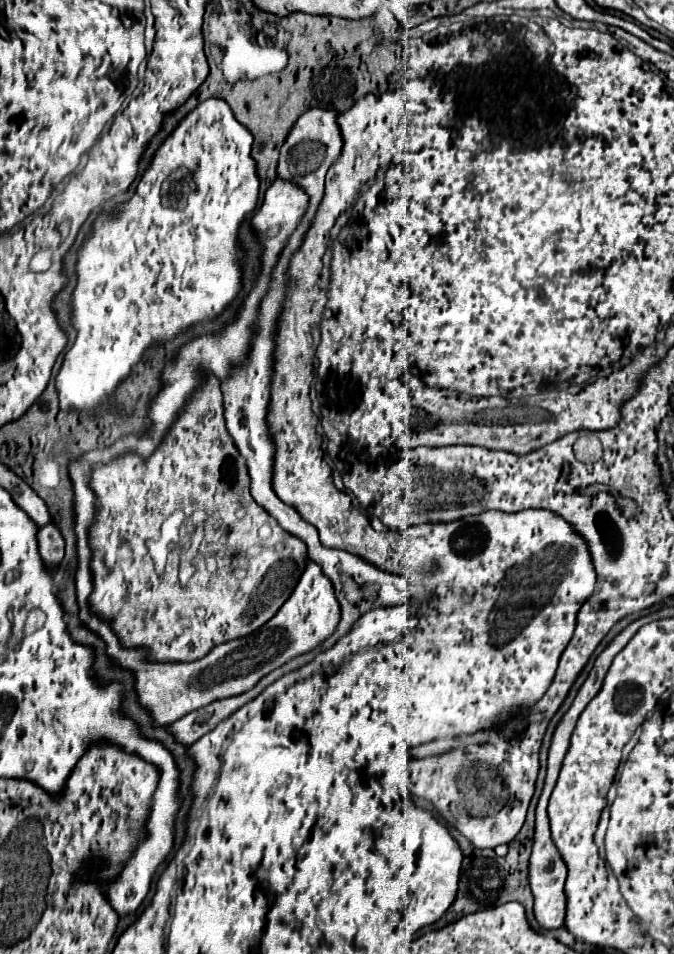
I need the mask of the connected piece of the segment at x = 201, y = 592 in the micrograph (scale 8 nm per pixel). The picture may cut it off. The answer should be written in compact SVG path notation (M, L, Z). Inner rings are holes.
M210 376L206 386L196 392L196 400L196 404L186 404L174 428L166 434L164 442L156 448L152 458L148 458L150 462L144 462L140 456L128 454L124 458L112 460L110 464L96 466L92 474L92 488L100 496L100 514L90 534L90 544L94 548L94 592L90 596L90 604L94 612L112 620L114 630L116 634L120 634L124 646L148 646L152 660L198 660L222 642L252 634L264 622L268 622L292 594L306 560L304 542L282 530L280 524L264 508L260 508L256 500L252 500L250 476L244 456L240 454L240 450L236 450L236 444L232 442L228 428L224 426L224 406L220 402L218 378ZM192 506L216 510L216 520L206 520L208 530L204 530L204 540L192 560L196 572L186 582L186 586L182 586L178 578L178 554L174 550L174 544L168 544L168 560L162 576L154 568L148 544L160 538L160 526L172 512L186 512ZM214 524L216 530L226 528L236 536L234 554L220 556L218 572L210 572L210 568L206 566L206 556L210 556L212 532L216 532L212 530Z

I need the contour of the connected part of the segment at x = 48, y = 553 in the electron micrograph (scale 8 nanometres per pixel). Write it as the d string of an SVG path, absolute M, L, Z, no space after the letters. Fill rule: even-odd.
M46 524L40 528L38 545L42 560L46 560L50 566L62 561L65 554L65 541L62 540L62 534L54 524Z

